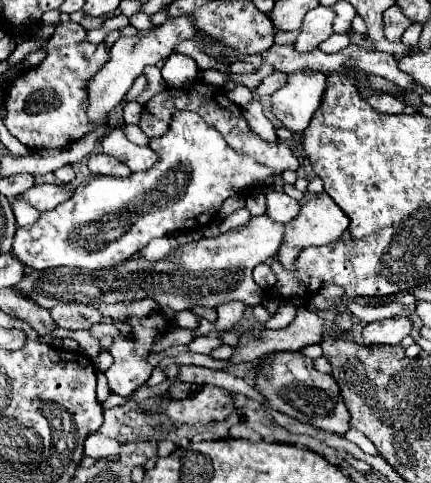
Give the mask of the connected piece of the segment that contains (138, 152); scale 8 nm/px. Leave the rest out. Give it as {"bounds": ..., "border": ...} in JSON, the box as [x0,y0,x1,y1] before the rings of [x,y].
{"bounds":[102,128,158,172],"border":[[[114,128],[108,132],[108,136],[102,140],[102,150],[104,150],[104,154],[124,162],[132,172],[146,172],[158,160],[156,152],[152,152],[148,146],[132,144],[124,136],[122,128]]]}

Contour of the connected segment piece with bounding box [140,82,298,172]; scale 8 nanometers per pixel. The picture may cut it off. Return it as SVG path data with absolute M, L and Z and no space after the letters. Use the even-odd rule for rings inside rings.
M194 82L188 88L178 88L178 90L166 88L164 92L156 94L144 106L144 112L140 116L140 128L142 128L142 132L148 138L164 136L168 132L168 128L170 128L170 120L172 120L172 114L176 110L192 110L192 112L198 112L210 126L214 126L218 132L222 132L222 136L226 138L226 144L230 144L230 148L234 148L236 152L242 152L244 156L250 156L250 158L258 160L258 164L266 164L268 168L278 168L278 172L296 170L298 168L298 158L292 154L292 150L286 144L282 144L282 142L264 142L264 140L260 140L248 128L248 124L244 120L244 114L242 114L242 108L238 104L234 104L226 96L224 88L206 86L202 82Z

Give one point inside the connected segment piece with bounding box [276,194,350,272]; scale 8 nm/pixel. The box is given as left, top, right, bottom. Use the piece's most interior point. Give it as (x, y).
(320, 221)

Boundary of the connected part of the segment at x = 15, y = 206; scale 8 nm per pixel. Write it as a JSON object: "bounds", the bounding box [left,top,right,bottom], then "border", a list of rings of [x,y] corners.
{"bounds":[12,196,40,226],"border":[[[16,196],[14,202],[12,202],[12,210],[14,210],[14,216],[16,216],[18,226],[30,226],[30,224],[34,224],[34,222],[38,220],[38,216],[40,216],[38,210],[34,210],[34,208],[32,208],[30,204],[26,204],[24,200],[18,200],[18,196]]]}

